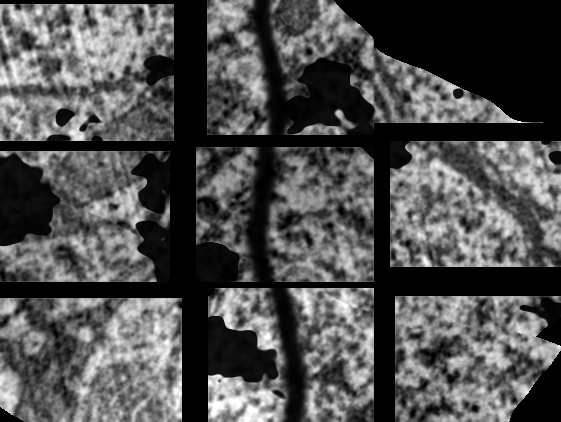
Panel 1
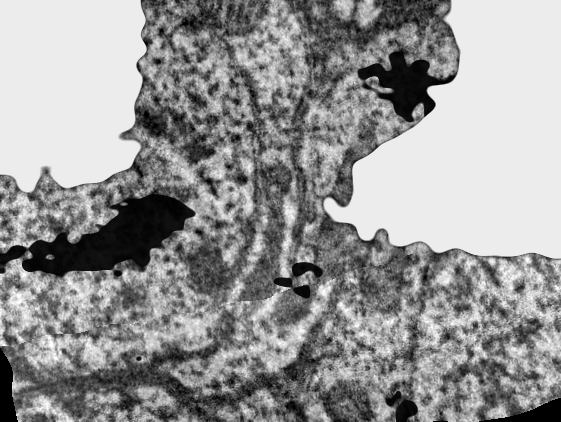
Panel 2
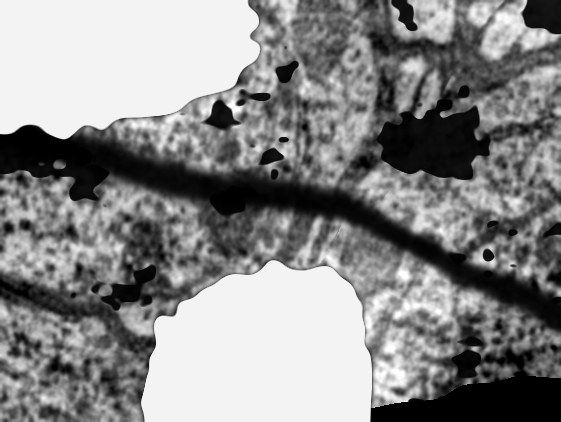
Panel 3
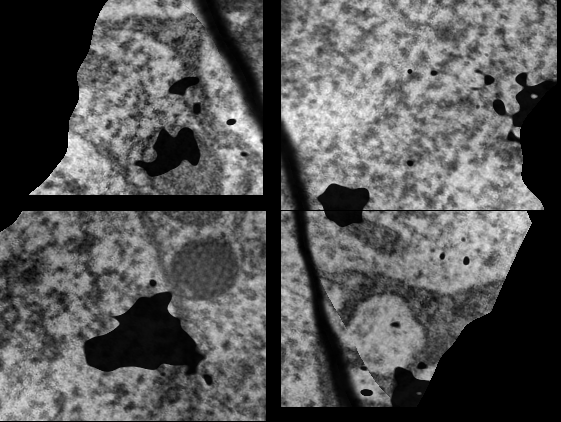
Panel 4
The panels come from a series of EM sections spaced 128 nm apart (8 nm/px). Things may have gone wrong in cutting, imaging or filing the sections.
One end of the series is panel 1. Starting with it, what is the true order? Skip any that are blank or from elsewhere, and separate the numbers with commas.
1, 2, 3, 4

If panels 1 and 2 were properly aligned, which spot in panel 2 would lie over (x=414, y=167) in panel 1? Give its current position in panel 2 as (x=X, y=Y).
(x=157, y=344)

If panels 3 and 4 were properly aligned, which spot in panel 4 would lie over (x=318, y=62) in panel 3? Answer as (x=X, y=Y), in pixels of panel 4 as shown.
(x=389, y=238)

